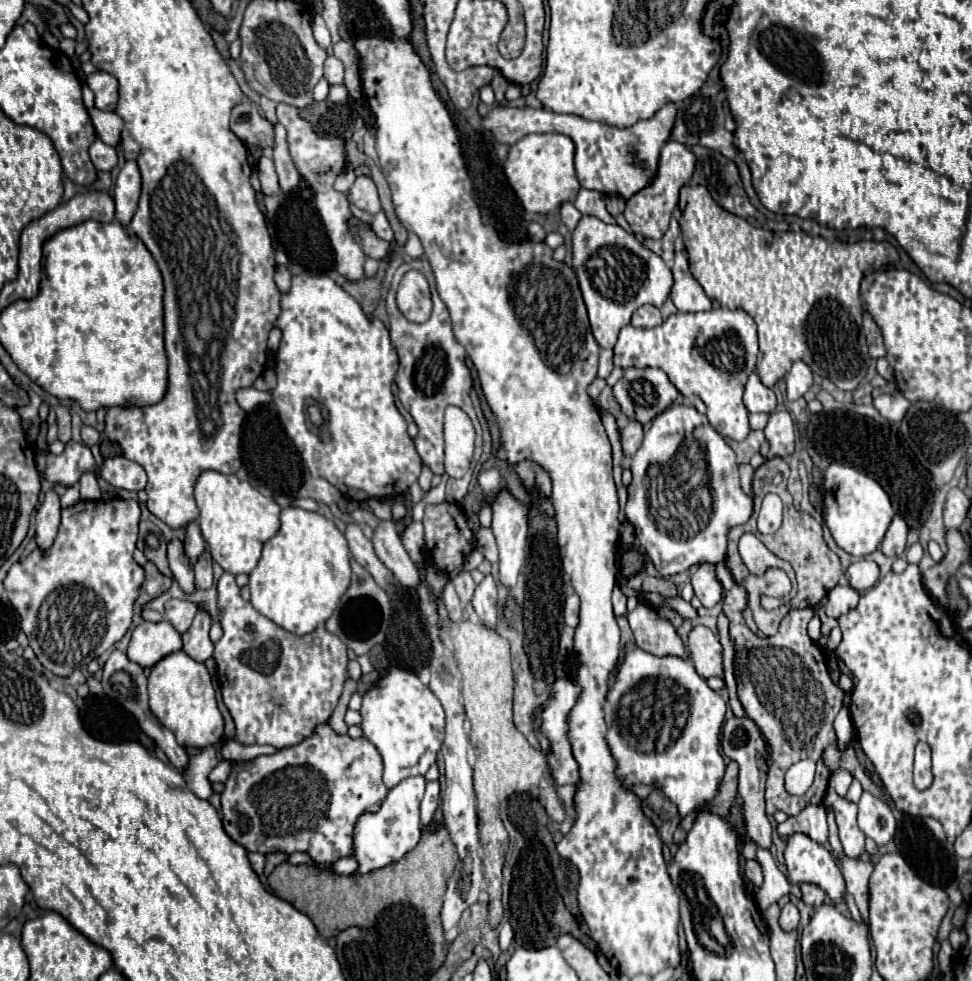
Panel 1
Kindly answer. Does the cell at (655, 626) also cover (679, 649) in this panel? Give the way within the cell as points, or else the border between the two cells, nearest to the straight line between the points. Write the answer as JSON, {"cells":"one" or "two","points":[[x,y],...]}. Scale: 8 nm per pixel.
{"cells":"one","points":[[670,634]]}

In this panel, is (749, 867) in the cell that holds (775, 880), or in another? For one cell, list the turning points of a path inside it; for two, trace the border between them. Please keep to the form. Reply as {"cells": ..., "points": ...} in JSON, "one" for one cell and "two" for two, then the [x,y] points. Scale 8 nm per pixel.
{"cells":"two","points":[[755,889],[761,887],[764,881],[764,875],[762,872],[761,864],[756,860]]}

